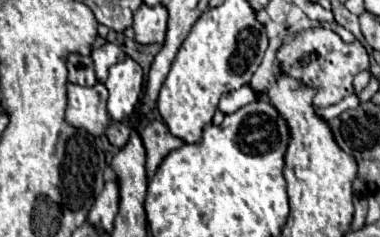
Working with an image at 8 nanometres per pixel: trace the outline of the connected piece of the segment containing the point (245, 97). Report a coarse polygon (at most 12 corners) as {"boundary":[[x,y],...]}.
{"boundary":[[250,85],[222,95],[218,109],[230,115],[256,101]]}

